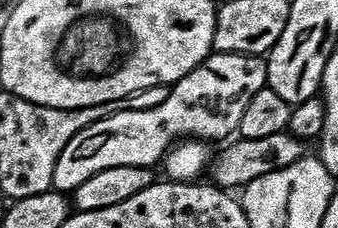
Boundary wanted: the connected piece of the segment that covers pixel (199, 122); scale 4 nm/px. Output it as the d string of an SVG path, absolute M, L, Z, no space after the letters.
M221 51L203 59L186 77L171 84L166 101L141 111L119 111L110 117L102 117L86 129L74 133L70 141L66 141L66 149L58 153L58 161L54 165L52 187L57 191L71 193L86 177L94 177L94 173L102 173L102 169L114 169L114 165L138 165L152 167L159 164L168 154L168 150L177 141L191 137L213 141L212 139L227 140L228 134L235 132L242 121L242 113L246 113L246 105L250 105L250 97L258 93L268 82L268 65L261 56L239 55Z

